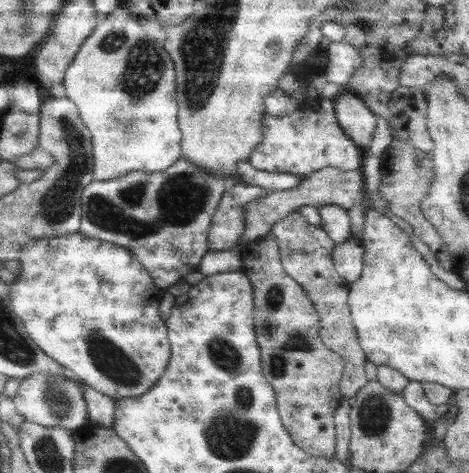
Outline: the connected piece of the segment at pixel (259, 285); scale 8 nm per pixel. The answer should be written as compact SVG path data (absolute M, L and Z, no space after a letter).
M265 234L245 245L240 271L253 288L254 330L262 350L262 374L272 385L277 409L292 442L310 456L335 456L334 411L344 400L339 387L343 360L319 337L319 316L304 289L284 271L278 239Z

